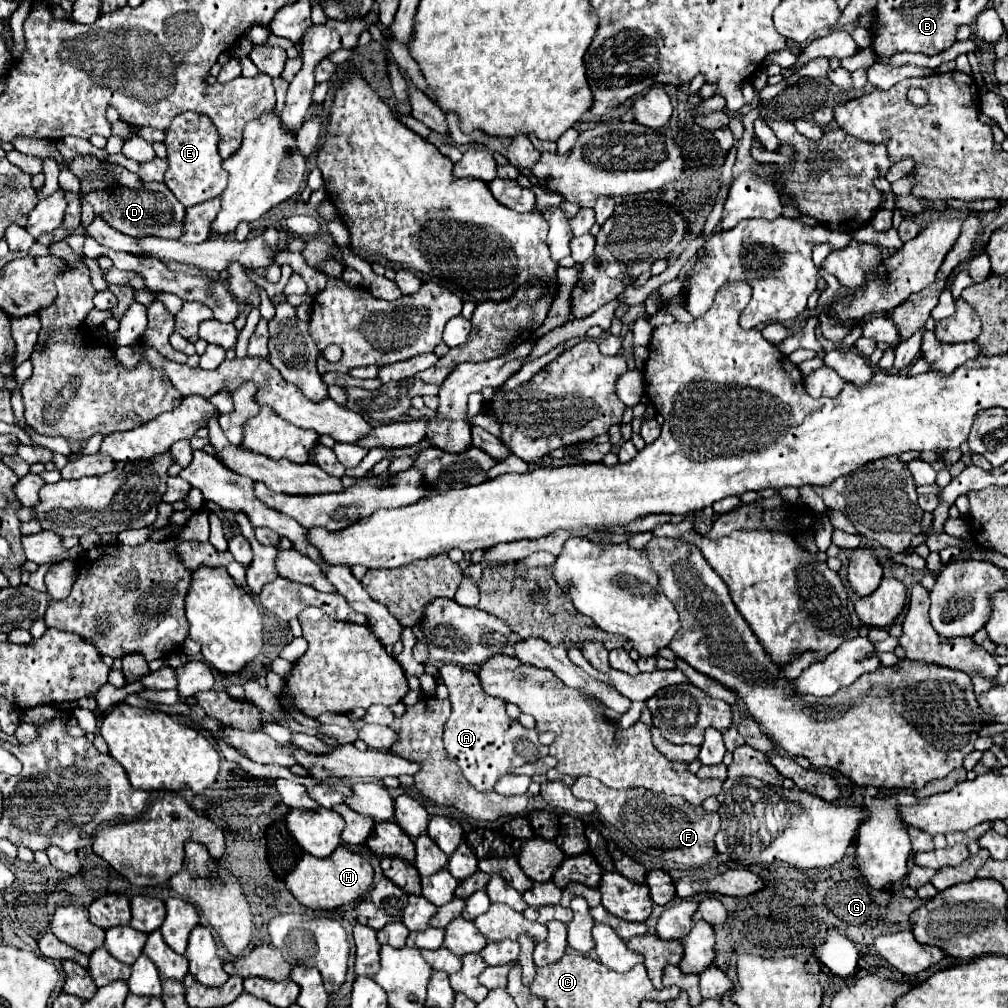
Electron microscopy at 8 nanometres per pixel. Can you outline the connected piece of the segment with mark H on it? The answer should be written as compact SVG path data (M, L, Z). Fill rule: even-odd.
M337 846L335 852L327 858L315 858L311 854L303 854L297 866L285 876L287 890L307 908L321 908L321 910L333 910L343 904L349 904L357 898L361 898L365 892L369 892L373 882L373 868L371 864L361 856L345 846Z

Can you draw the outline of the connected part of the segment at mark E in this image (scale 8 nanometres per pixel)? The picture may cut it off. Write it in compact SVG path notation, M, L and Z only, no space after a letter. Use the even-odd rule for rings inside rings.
M183 112L173 122L171 128L165 134L165 146L167 146L167 160L169 170L165 172L165 184L167 188L181 200L181 204L195 206L199 202L211 200L221 196L221 192L227 186L227 172L223 170L223 158L219 156L219 134L213 122L207 116L201 116L197 112Z

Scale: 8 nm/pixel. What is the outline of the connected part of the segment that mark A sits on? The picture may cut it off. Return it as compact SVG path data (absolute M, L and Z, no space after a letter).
M445 664L439 668L439 676L449 690L449 702L453 706L443 734L445 750L475 790L489 792L497 780L509 774L513 768L547 756L547 746L539 742L537 730L525 728L519 724L519 720L509 718L505 712L505 702L501 698L485 694L481 680L477 680L477 674L473 670Z

